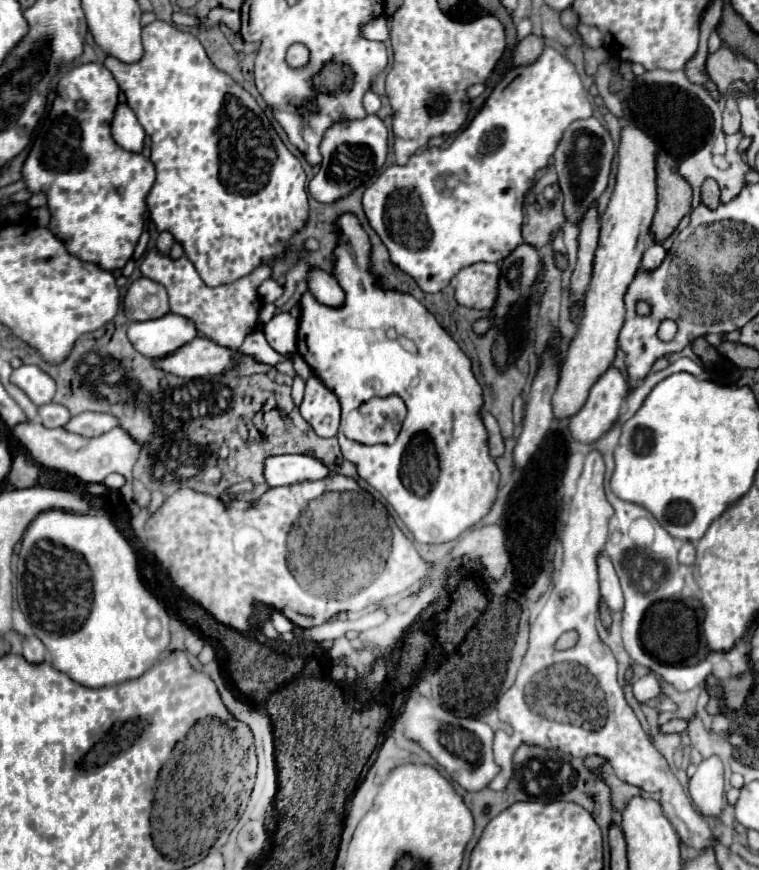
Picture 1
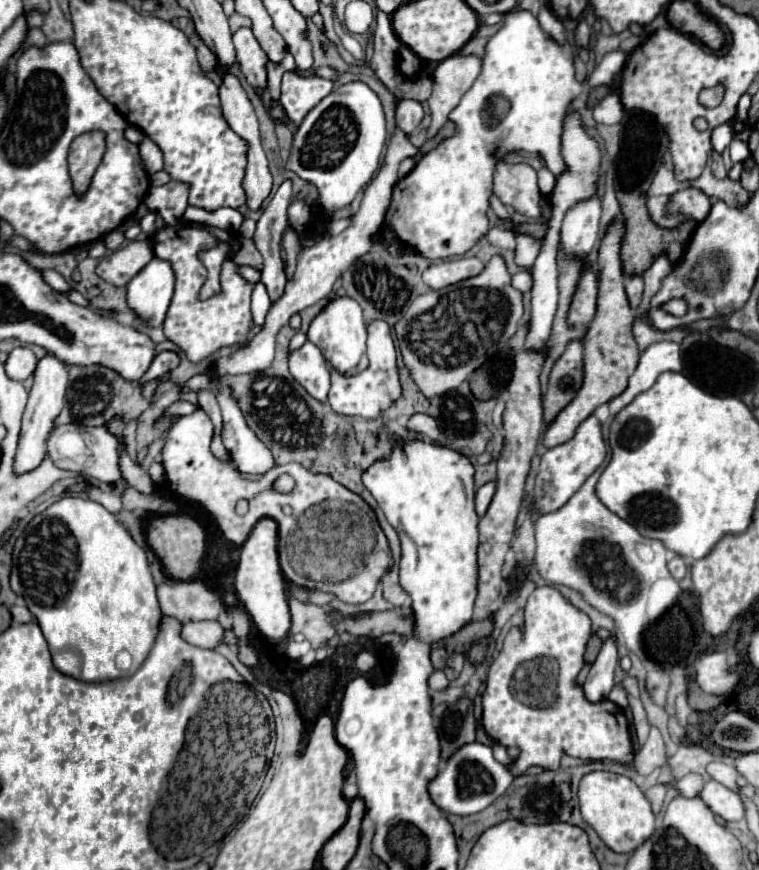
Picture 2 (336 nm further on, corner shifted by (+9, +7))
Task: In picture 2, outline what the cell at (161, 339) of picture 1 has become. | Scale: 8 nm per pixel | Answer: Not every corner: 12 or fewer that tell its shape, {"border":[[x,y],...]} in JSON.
{"border":[[153,258],[127,286],[127,304],[157,328],[171,304],[171,264]]}

